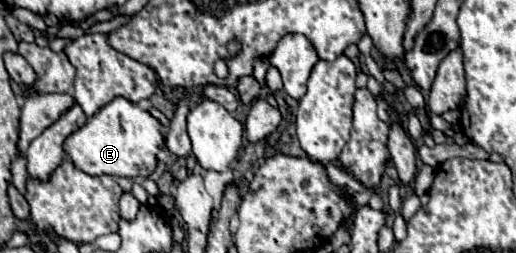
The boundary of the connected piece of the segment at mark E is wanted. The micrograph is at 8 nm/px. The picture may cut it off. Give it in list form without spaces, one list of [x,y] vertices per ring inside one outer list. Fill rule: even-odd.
[[[115,97],[65,141],[67,155],[81,171],[113,177],[149,177],[157,167],[157,151],[163,147],[161,123],[125,97]]]

